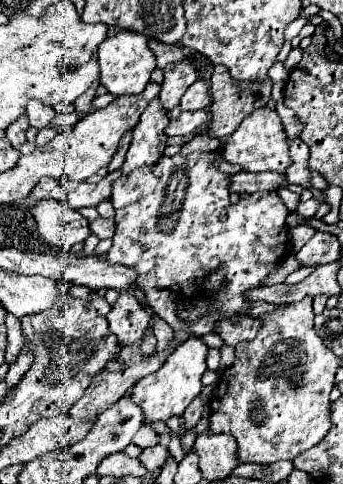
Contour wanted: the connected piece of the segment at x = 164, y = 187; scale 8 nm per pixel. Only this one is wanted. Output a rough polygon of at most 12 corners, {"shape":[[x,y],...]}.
{"shape":[[218,150],[112,182],[114,244],[140,290],[210,312],[286,256],[276,192],[230,202]]}

